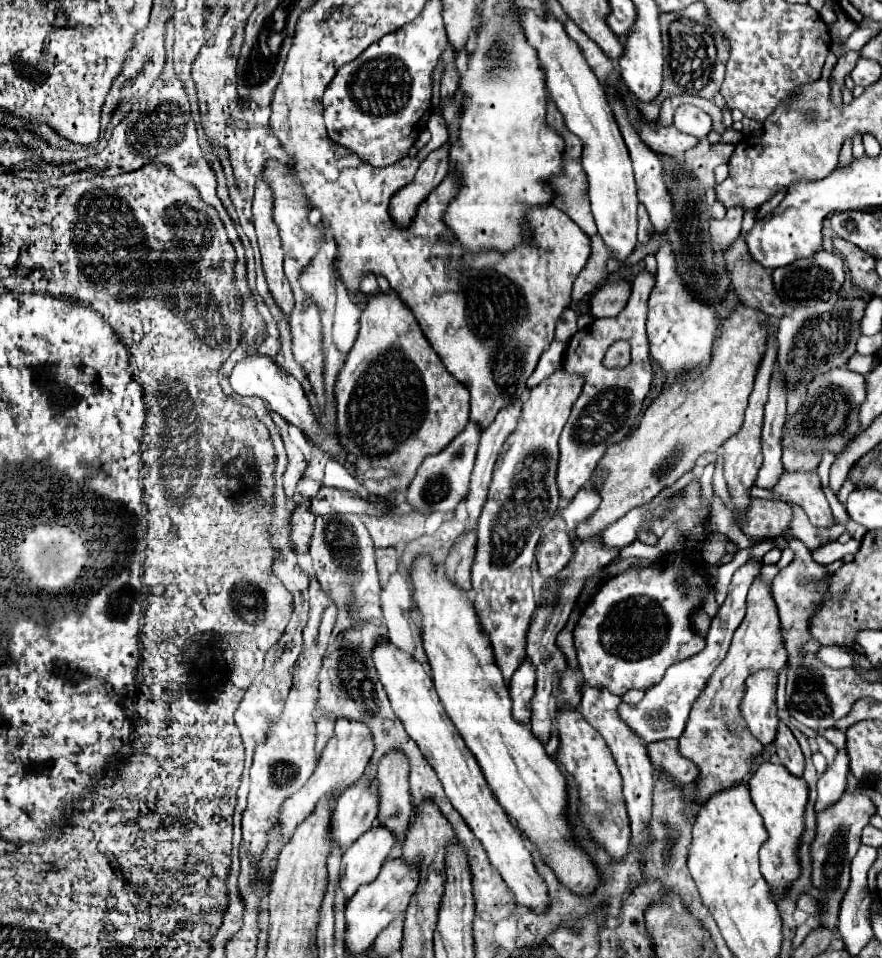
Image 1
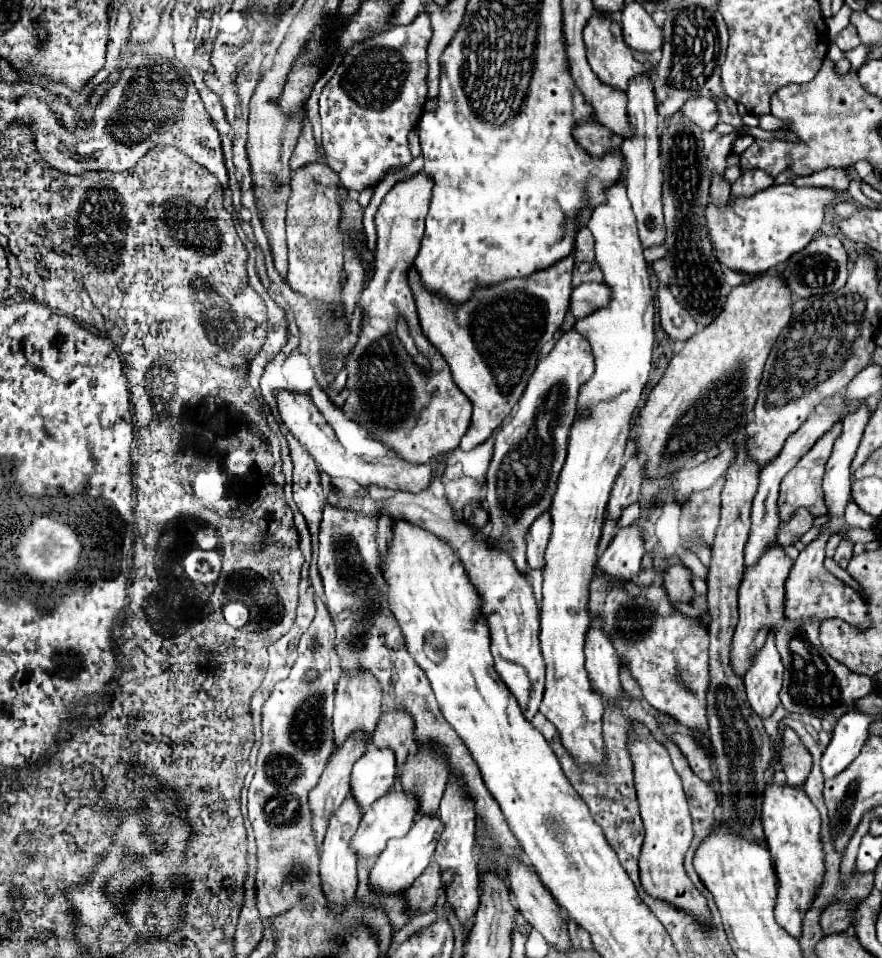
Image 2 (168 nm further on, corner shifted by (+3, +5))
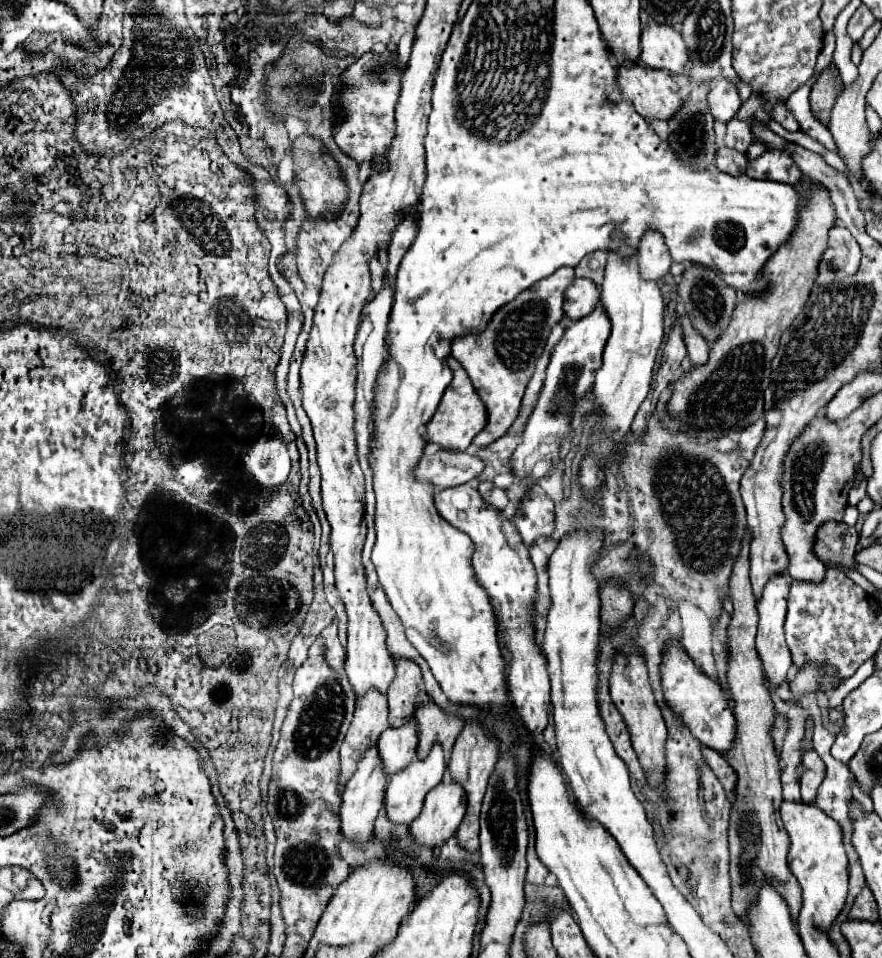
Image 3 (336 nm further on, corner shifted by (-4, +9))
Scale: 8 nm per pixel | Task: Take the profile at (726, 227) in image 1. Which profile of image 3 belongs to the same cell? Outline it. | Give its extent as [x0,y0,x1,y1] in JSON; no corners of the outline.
[745,148,801,184]

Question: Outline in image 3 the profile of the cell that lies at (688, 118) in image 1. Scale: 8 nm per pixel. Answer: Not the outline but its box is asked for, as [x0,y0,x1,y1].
[709,78,743,122]

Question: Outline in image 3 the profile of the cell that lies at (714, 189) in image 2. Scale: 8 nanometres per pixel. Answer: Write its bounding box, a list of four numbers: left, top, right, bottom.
[717,148,749,176]

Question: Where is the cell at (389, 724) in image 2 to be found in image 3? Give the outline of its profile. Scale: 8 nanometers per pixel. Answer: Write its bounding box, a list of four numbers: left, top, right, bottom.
[387,658,425,726]

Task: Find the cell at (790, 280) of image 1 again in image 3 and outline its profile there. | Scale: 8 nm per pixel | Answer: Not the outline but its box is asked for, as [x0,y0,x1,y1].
[817,224,861,284]

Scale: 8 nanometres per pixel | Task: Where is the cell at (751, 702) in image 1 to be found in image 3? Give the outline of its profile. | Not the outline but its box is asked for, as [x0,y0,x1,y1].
[757,572,793,684]

